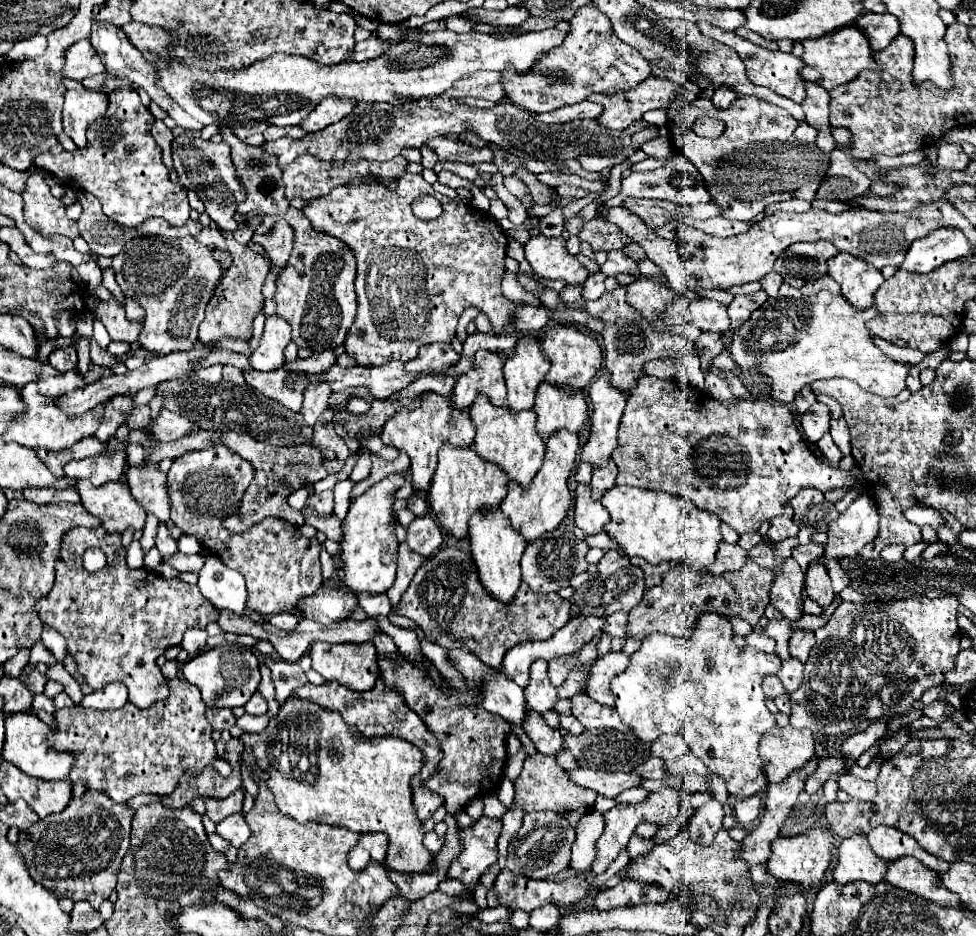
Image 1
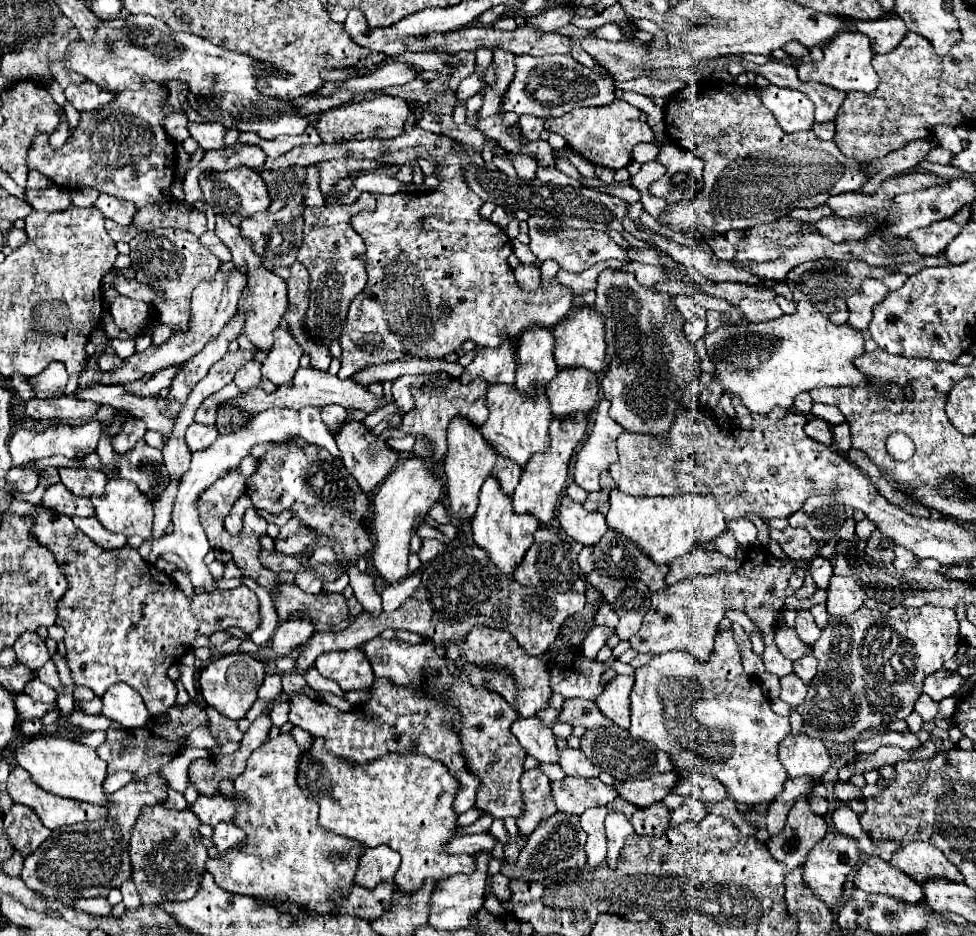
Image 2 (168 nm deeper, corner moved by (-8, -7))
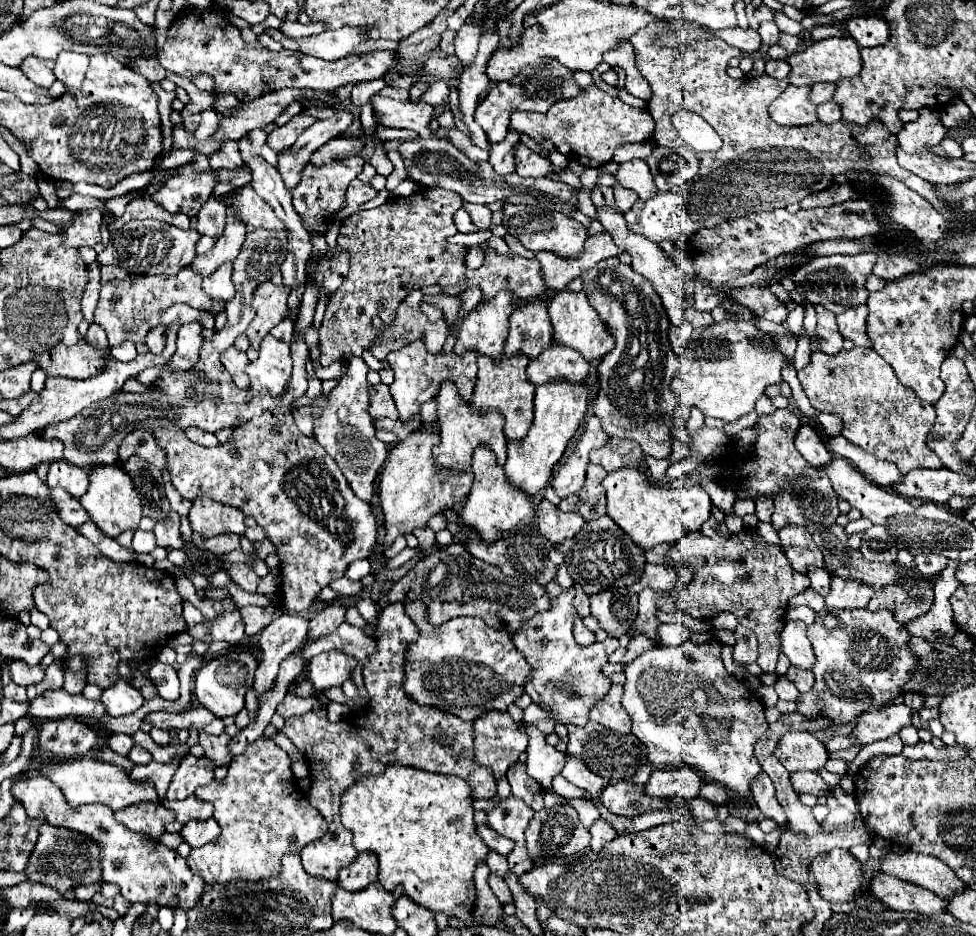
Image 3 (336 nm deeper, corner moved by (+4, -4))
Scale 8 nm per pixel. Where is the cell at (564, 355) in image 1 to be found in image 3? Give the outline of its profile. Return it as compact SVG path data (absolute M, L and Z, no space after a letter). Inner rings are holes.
M558 291L548 305L548 313L554 325L554 341L576 349L586 361L602 359L614 347L614 337L608 333L608 327L602 325L600 315L590 307L588 295L584 291Z

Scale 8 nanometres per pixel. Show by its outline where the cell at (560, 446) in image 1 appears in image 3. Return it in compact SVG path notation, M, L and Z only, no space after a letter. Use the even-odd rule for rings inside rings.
M556 381L552 385L540 385L536 387L536 399L534 399L534 423L528 431L528 435L520 441L508 441L508 457L506 457L506 475L508 479L524 489L528 495L536 495L540 489L544 489L552 477L554 465L562 459L570 439L580 429L580 423L584 421L588 411L588 387L586 383L570 383L570 381Z

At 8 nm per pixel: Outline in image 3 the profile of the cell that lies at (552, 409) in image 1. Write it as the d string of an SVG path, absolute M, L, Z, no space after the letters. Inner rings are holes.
M554 341L552 347L544 349L544 353L540 353L536 361L530 361L526 373L534 385L550 383L554 379L568 379L580 383L586 379L588 369L590 363L584 357L580 357L580 353L564 345L556 345Z

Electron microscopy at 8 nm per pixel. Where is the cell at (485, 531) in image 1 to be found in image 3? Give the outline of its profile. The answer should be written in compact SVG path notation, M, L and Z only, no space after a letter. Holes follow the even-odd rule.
M480 445L480 449L476 449L472 457L472 471L476 475L474 485L460 517L468 527L476 531L478 537L492 543L500 537L514 533L522 525L522 519L534 519L532 499L522 489L516 489L516 485L510 485L502 465L498 465L496 455L486 445Z

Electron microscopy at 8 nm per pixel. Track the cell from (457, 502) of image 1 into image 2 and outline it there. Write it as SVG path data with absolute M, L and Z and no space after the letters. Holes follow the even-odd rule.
M456 416L448 426L448 454L444 458L444 476L446 476L446 496L448 496L448 510L450 516L458 522L468 522L478 506L478 492L486 478L496 478L502 492L512 496L518 480L520 480L520 466L508 458L496 456L492 448L486 444L478 428L474 428L466 418Z

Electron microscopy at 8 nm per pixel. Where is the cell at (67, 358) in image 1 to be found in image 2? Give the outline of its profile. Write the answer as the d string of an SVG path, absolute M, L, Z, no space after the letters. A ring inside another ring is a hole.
M52 362L48 368L44 368L44 372L32 378L32 386L38 398L58 398L64 394L66 384L68 372L60 362Z

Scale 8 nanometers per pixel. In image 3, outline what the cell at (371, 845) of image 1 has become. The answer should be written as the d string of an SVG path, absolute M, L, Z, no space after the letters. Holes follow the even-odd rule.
M366 851L356 857L356 861L340 871L340 887L346 891L366 889L370 883L378 881L378 859L374 853Z

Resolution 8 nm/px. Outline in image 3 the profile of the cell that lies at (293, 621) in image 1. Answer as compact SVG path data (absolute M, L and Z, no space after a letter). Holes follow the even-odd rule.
M282 613L260 633L262 661L256 669L252 685L256 697L262 697L262 693L272 687L278 675L278 665L284 661L284 657L298 651L304 645L306 637L308 637L308 617L288 613Z

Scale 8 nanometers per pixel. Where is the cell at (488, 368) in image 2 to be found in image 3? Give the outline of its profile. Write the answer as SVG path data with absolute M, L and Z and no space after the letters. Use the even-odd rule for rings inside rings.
M500 291L496 297L492 299L482 299L462 321L460 331L458 331L458 341L456 341L456 353L466 353L470 349L484 353L488 357L494 357L496 361L502 355L504 349L504 341L508 337L508 317L514 311L514 301L512 301L512 293L508 291Z

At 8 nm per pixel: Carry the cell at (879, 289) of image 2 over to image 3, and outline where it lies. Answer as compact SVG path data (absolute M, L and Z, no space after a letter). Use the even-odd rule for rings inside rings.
M858 305L856 309L848 309L842 315L838 315L838 327L844 339L850 339L858 347L872 347L866 333L866 317L868 317L866 305Z

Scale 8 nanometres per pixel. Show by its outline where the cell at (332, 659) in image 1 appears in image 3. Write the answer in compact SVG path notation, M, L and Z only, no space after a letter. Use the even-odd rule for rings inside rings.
M326 651L308 661L308 679L314 689L324 691L328 687L338 687L350 679L358 661L340 651Z

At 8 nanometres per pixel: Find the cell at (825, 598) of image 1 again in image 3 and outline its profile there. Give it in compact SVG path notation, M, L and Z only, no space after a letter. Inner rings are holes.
M832 577L830 595L824 599L830 609L864 609L874 595L874 589L856 579Z

